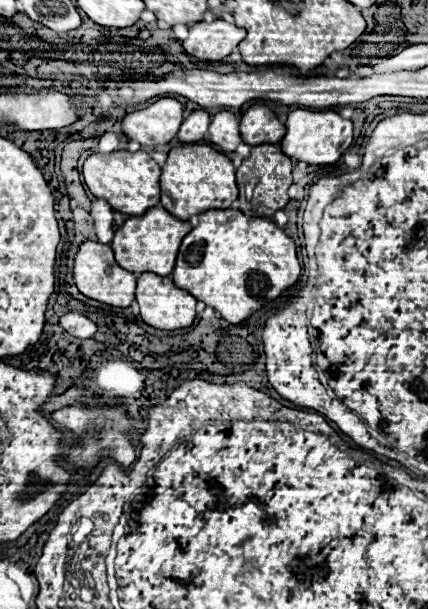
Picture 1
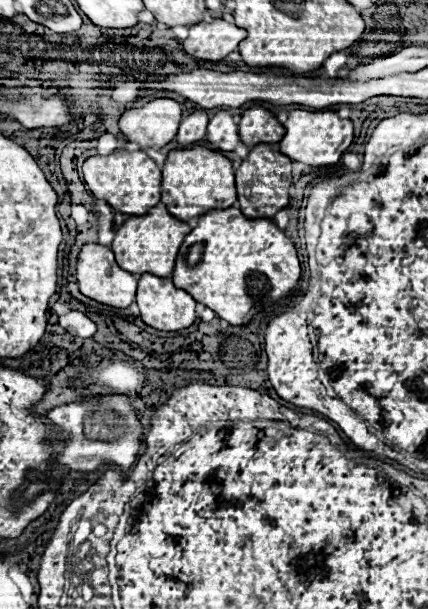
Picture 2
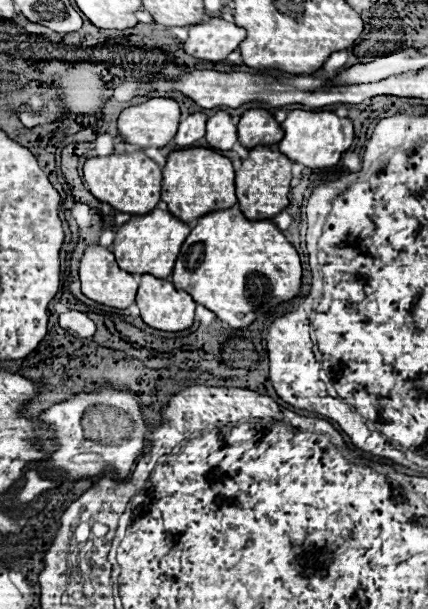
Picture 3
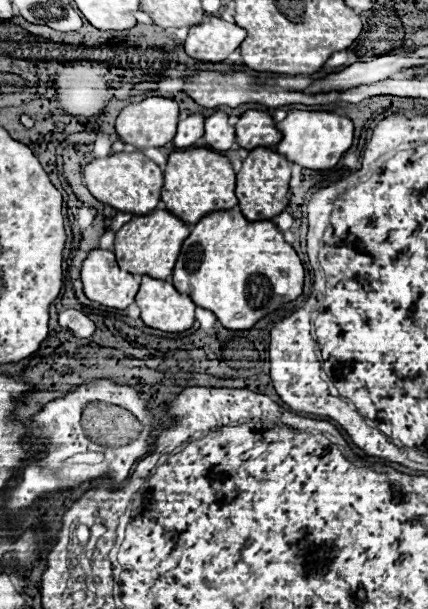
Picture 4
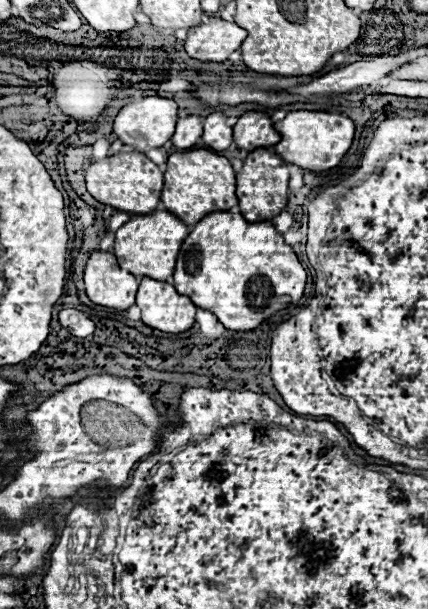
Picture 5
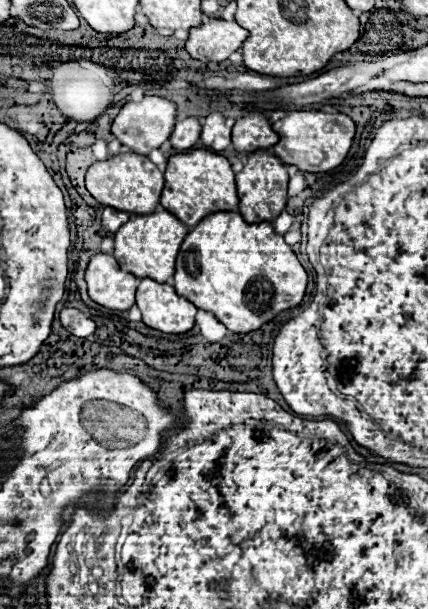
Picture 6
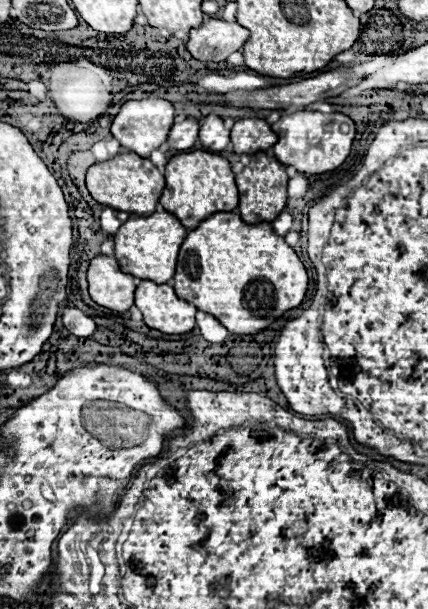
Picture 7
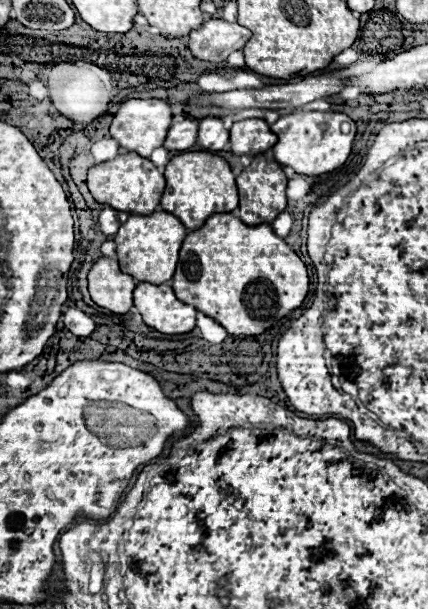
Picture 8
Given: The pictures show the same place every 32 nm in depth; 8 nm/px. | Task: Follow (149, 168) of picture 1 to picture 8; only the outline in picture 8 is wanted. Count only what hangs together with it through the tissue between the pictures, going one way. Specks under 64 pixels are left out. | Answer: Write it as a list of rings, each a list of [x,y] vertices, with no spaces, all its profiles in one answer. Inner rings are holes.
[[[126,152],[110,162],[92,166],[88,170],[86,182],[88,182],[88,190],[100,204],[106,204],[118,212],[128,212],[138,216],[148,216],[156,210],[166,186],[164,176],[156,170],[156,166],[148,158],[142,158],[140,154],[134,152]]]

